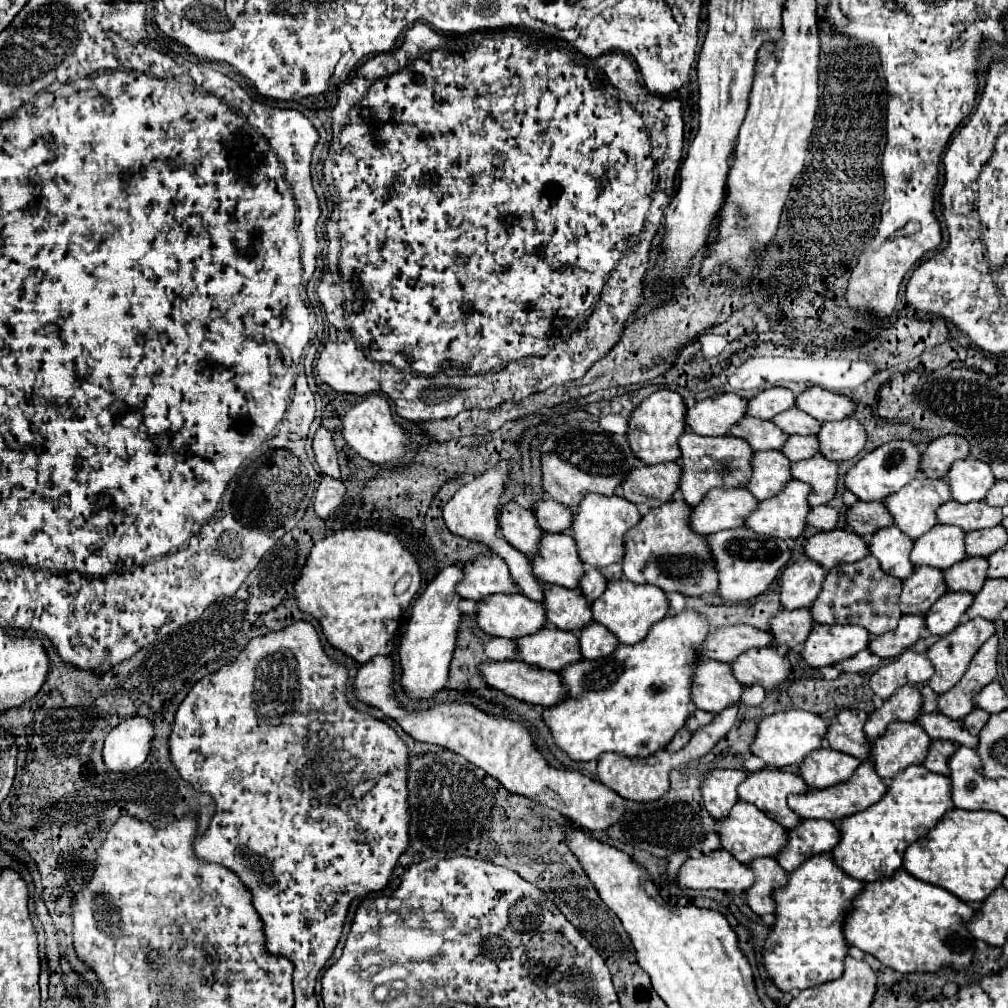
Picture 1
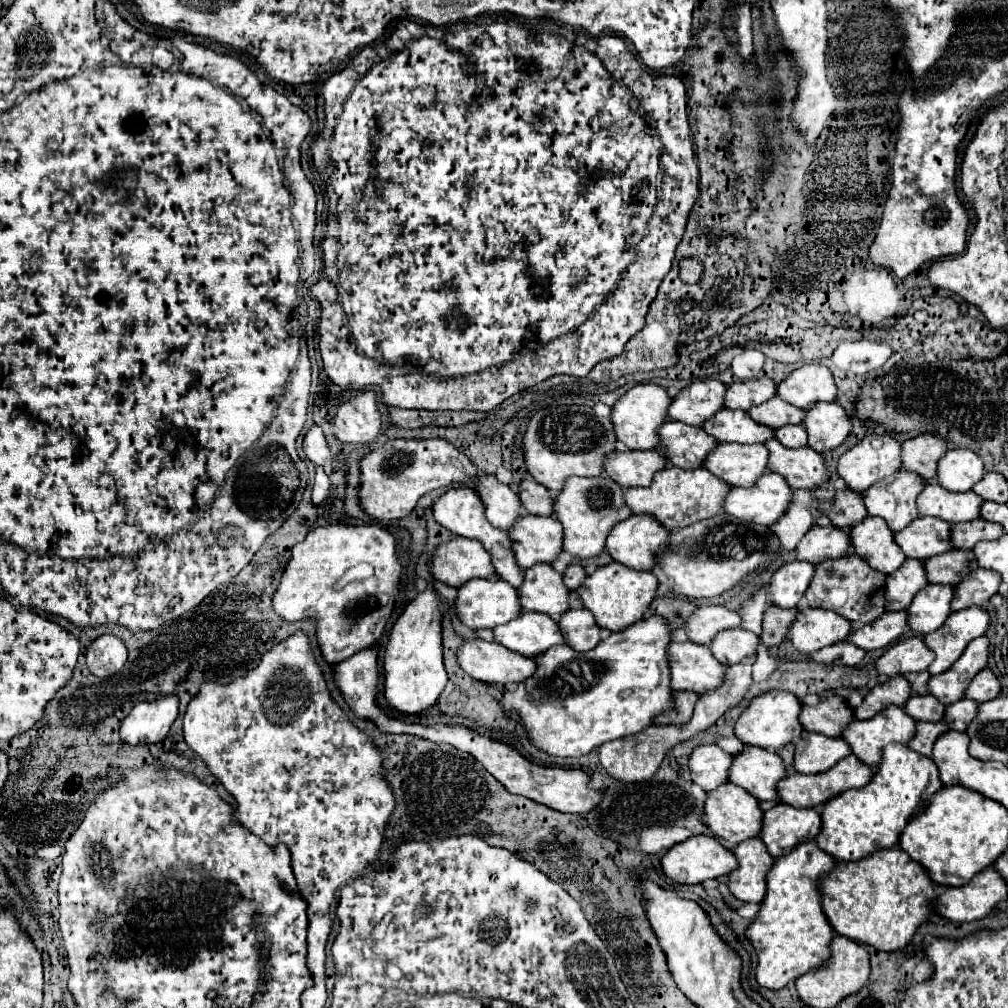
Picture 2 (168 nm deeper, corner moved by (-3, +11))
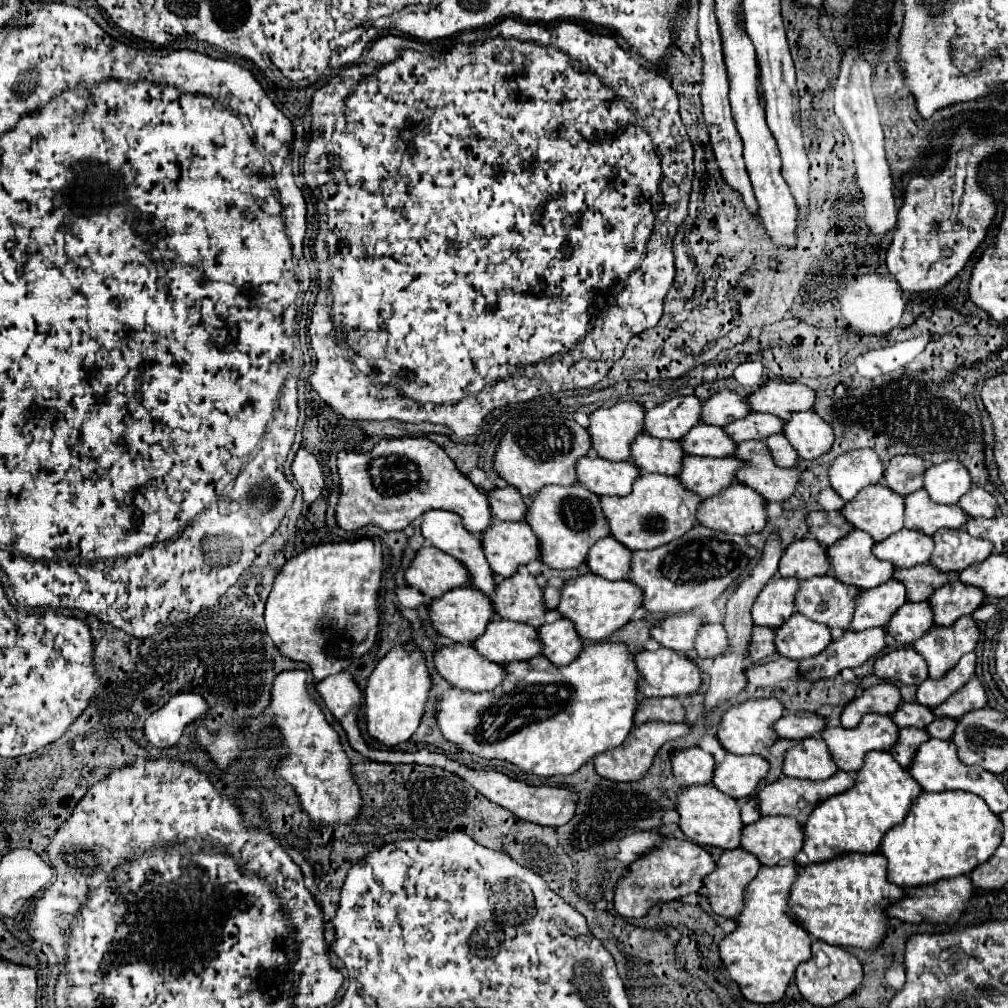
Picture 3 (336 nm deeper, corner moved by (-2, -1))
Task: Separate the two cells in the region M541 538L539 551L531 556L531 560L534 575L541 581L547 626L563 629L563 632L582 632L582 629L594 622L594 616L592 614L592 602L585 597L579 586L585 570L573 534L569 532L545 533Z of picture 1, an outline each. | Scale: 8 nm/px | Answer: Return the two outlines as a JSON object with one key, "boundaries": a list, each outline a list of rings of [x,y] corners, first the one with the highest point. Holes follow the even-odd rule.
{"boundaries":[[[[569,532],[545,533],[541,538],[542,541],[539,544],[538,553],[531,556],[535,577],[546,584],[558,585],[566,589],[581,590],[579,582],[585,574],[584,562],[578,554],[573,534]]],[[[541,582],[541,586],[547,626],[563,629],[563,632],[579,633],[594,622],[592,602],[581,590],[544,582]]]]}

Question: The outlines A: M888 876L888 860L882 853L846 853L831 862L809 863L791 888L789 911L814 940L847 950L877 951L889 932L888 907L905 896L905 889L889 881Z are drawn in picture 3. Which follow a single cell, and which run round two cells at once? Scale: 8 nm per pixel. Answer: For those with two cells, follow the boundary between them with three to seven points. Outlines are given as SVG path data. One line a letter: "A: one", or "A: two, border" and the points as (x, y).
A: one

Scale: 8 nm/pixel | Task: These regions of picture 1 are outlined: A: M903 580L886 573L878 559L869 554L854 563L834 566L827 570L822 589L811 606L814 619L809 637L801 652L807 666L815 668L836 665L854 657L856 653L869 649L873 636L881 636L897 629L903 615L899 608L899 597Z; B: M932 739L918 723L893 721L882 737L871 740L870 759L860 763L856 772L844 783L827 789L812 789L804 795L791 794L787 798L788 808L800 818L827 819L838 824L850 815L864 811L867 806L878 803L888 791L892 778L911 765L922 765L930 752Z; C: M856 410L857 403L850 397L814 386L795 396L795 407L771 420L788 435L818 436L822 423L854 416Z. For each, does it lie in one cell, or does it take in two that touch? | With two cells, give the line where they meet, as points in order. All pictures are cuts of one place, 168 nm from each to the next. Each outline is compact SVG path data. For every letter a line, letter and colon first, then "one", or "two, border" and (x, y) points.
A: two, border (815, 623), (859, 624), (872, 636)
B: two, border (868, 760), (873, 762), (875, 771), (888, 784)
C: two, border (795, 407), (809, 414), (822, 422)

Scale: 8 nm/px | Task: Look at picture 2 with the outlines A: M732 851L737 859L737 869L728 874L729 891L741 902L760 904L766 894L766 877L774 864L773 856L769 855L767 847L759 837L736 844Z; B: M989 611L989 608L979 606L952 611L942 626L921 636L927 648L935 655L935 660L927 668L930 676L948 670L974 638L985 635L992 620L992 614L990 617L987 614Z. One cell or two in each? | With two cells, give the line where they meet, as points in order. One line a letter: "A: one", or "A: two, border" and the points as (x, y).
A: one
B: one

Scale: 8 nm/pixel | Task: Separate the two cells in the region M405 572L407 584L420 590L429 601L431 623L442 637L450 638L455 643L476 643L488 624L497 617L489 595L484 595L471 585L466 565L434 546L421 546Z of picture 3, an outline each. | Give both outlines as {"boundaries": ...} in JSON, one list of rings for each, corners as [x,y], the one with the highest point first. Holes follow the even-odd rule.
{"boundaries":[[[[429,544],[418,549],[405,572],[407,584],[420,590],[428,601],[455,588],[471,586],[466,565]]],[[[472,585],[455,588],[440,598],[431,599],[428,606],[433,628],[442,637],[450,638],[455,643],[476,643],[477,638],[486,631],[488,624],[497,617],[489,595],[484,595],[484,592]]]]}

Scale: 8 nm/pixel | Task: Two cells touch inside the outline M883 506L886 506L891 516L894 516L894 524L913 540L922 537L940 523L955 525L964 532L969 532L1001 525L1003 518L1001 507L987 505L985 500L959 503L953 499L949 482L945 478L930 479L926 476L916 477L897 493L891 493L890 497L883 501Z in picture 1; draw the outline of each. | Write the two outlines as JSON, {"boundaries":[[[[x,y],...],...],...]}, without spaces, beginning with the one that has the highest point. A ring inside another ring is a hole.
{"boundaries":[[[[921,476],[909,481],[897,493],[891,493],[890,497],[883,501],[883,506],[886,506],[891,516],[894,516],[894,524],[906,533],[906,536],[916,540],[938,524],[937,509],[952,498],[949,482],[945,478],[930,479]]],[[[952,498],[936,511],[938,524],[955,525],[964,532],[977,531],[1002,524],[1001,507],[987,505],[985,500],[959,503]]]]}

